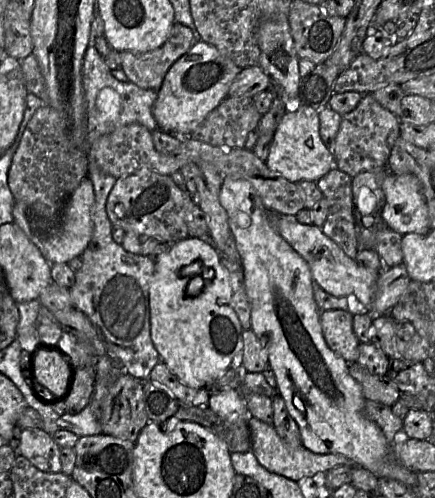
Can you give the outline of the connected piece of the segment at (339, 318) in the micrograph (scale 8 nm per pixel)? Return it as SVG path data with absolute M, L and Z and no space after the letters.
M326 310L319 316L326 344L349 364L357 361L360 344L353 331L353 315L348 310Z

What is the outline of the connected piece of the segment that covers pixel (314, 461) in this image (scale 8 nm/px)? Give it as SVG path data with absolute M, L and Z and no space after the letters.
M254 417L248 418L248 427L251 438L251 451L259 463L270 472L288 479L294 481L303 480L318 473L327 473L337 466L359 467L355 461L340 454L316 454L303 446L293 448L282 441L272 425Z

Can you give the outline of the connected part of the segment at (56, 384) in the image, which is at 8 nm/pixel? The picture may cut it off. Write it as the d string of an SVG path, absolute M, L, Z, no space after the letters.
M40 351L35 359L37 380L55 394L64 394L70 384L67 366L55 352Z

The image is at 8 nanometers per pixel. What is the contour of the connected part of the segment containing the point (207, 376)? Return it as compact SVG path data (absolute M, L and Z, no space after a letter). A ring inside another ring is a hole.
M188 237L169 245L168 251L154 265L149 283L150 336L161 362L186 386L192 389L206 389L214 380L222 377L230 368L241 367L243 329L231 307L232 290L227 271L220 263L220 253L212 245L198 238ZM195 261L201 261L204 268L212 269L213 278L204 279L202 288L195 296L187 296L187 286L192 278L181 277L180 270Z

